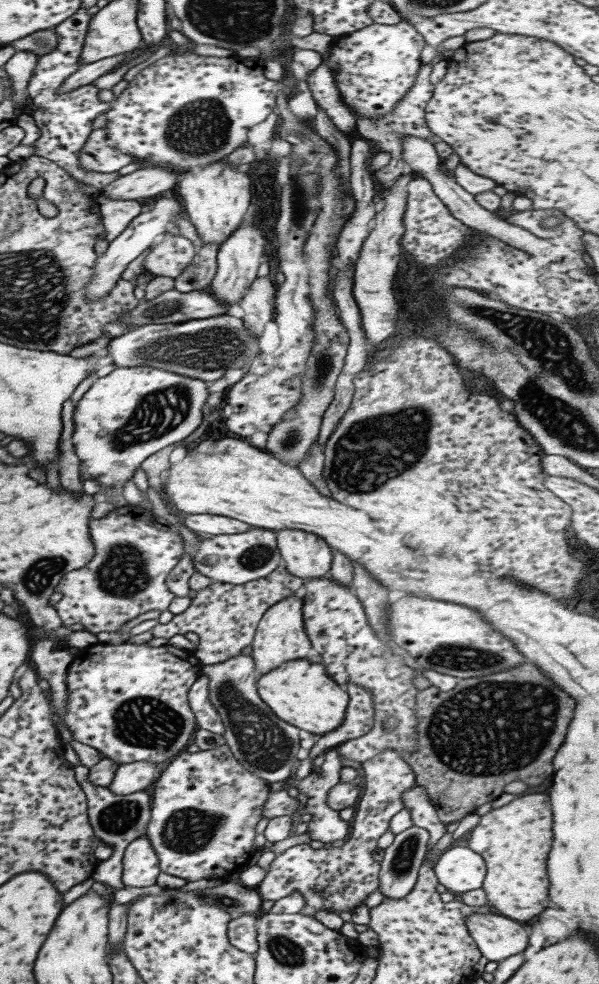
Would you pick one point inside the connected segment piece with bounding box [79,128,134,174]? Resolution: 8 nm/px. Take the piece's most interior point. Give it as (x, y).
(96, 156)

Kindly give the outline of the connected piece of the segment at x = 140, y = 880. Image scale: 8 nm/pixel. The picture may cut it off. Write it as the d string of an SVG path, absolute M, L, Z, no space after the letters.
M147 836L131 840L122 854L121 882L124 886L145 888L155 884L159 874L158 858Z

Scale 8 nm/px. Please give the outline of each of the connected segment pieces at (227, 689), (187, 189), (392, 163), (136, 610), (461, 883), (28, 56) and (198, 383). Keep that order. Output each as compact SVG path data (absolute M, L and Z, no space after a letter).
M237 654L217 664L202 665L201 674L208 678L207 696L223 723L224 731L221 735L235 760L247 769L247 772L259 776L268 785L290 780L293 764L297 762L299 731L297 727L277 718L259 698L253 658Z
M213 162L203 168L193 168L180 174L174 189L183 214L195 228L199 240L205 244L221 244L243 222L252 192L245 167L231 168L231 164Z
M431 61L426 64L421 64L417 75L415 75L415 82L411 83L409 91L405 94L405 97L395 103L393 107L393 112L379 117L378 120L370 120L369 117L361 117L361 115L354 115L354 126L357 129L357 136L361 139L367 139L374 144L373 150L379 150L387 152L390 154L389 162L387 165L377 169L375 172L372 172L373 182L375 182L375 187L379 189L388 189L395 178L399 177L405 171L405 162L403 160L403 146L401 146L401 137L403 135L417 136L419 138L429 141L429 137L433 137L433 134L428 131L426 123L424 122L424 108L425 104L431 97L431 91L433 91L434 85L429 82L429 73L431 73L432 65L434 61Z
M124 503L121 507L113 508L107 515L88 522L89 536L94 548L91 560L85 566L65 573L55 586L55 591L60 592L62 598L52 607L57 611L63 626L81 624L85 631L94 635L98 632L117 632L125 622L143 612L167 610L175 595L167 590L165 577L182 556L182 539L179 534L170 532L167 528L155 528L153 522L153 512Z
M453 846L437 855L432 870L437 883L459 894L482 886L486 872L483 864L481 856L469 848Z
M16 51L1 67L9 75L10 86L13 89L13 103L17 112L22 108L25 102L27 92L27 83L33 73L33 67L37 63L38 56L29 51Z
M147 366L115 367L106 376L96 377L87 392L77 400L73 409L73 433L70 445L77 448L81 468L91 466L95 468L93 472L97 472L97 476L109 476L111 478L109 484L123 486L150 454L161 450L163 446L187 438L201 424L199 408L207 401L209 395L207 388L211 383Z

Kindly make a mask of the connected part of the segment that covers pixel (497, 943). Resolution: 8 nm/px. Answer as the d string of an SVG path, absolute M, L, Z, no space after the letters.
M492 911L489 914L471 914L465 926L480 956L489 962L505 960L527 947L527 932L517 921Z

